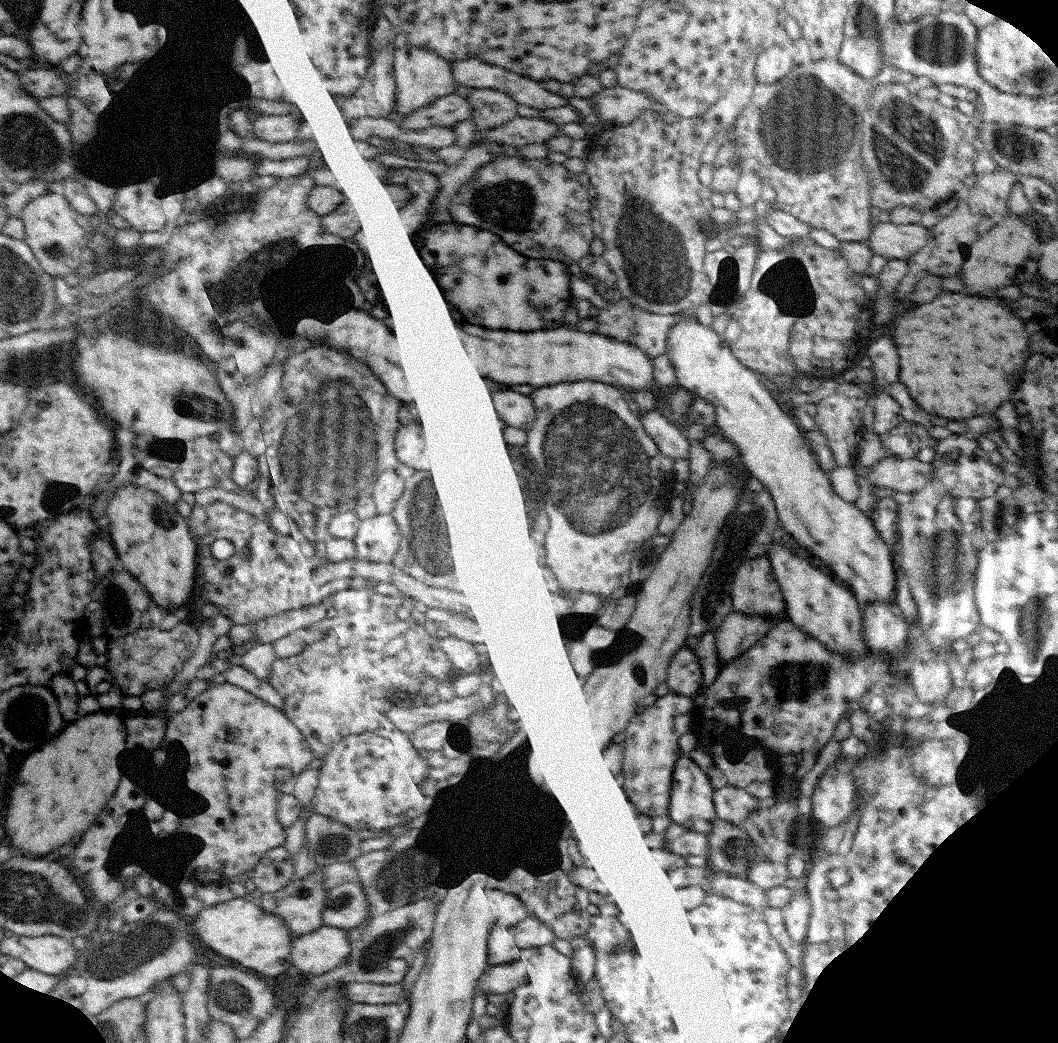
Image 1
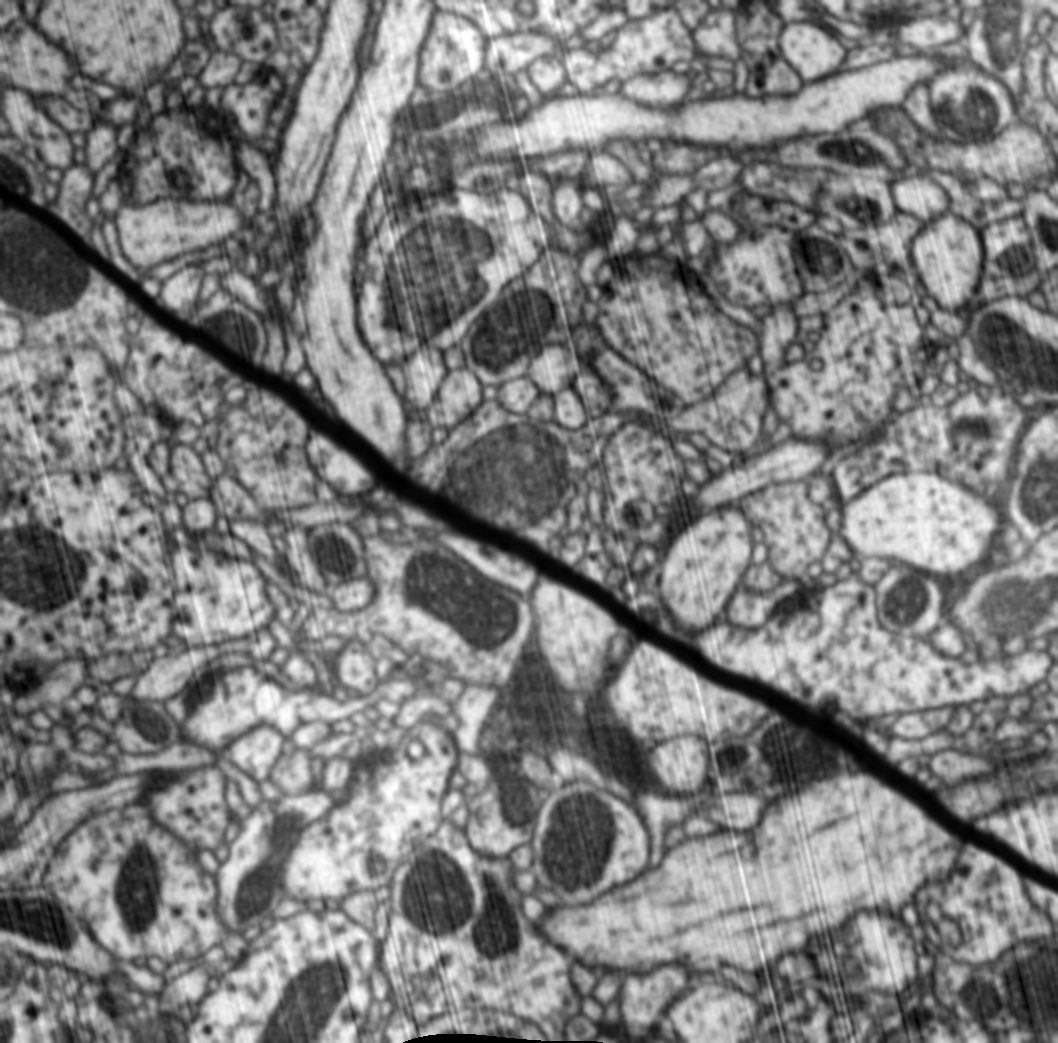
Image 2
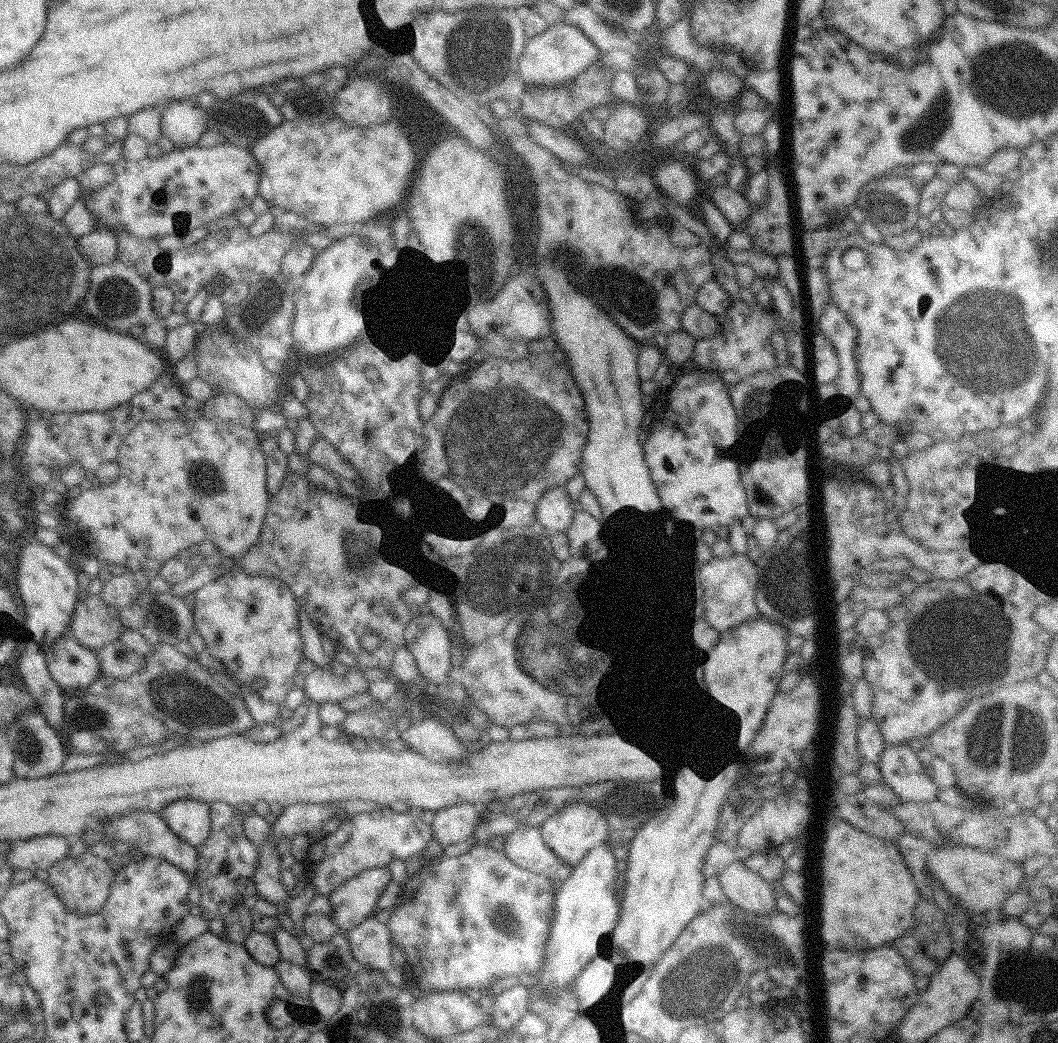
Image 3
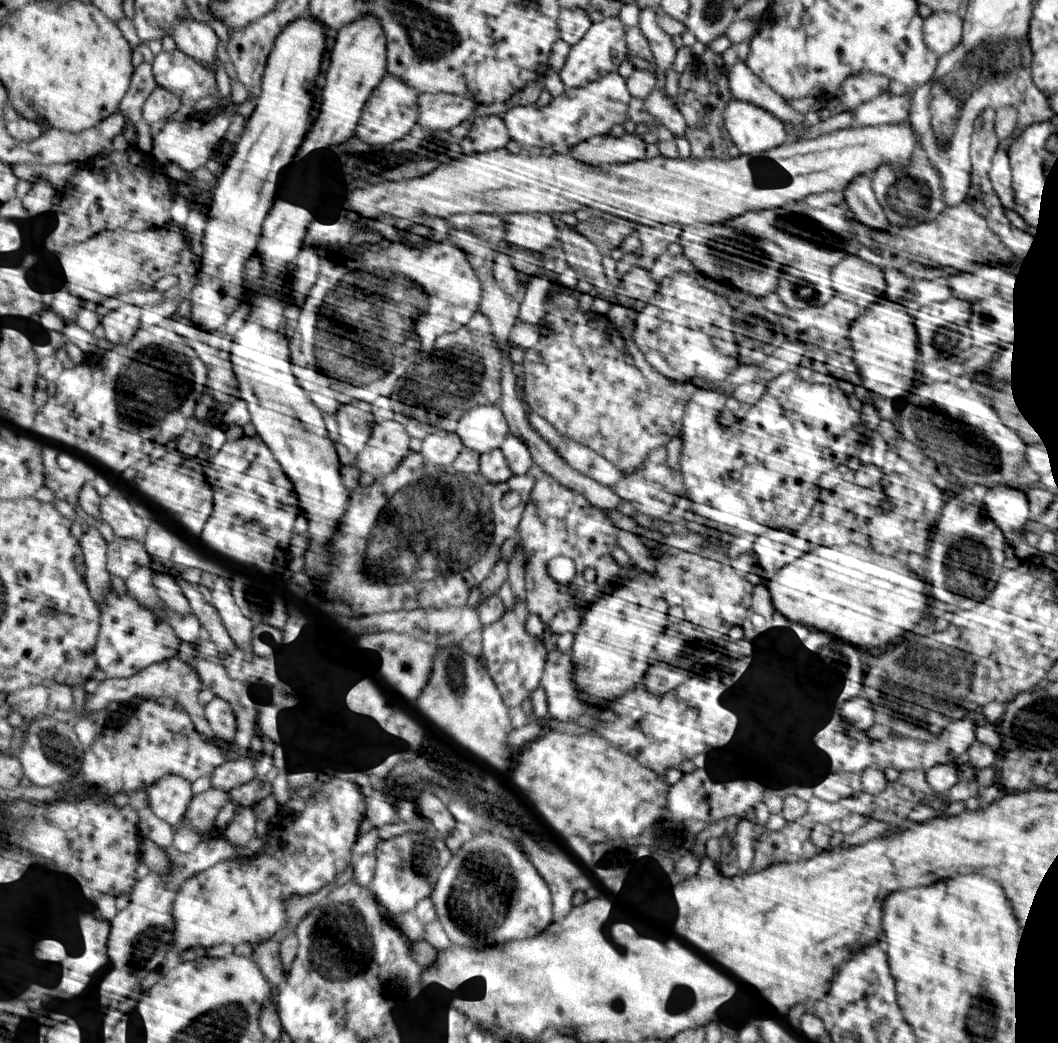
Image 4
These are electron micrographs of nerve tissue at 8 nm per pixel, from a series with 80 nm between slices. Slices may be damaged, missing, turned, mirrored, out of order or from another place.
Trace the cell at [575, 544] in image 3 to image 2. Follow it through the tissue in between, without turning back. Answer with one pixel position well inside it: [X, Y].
[427, 373]

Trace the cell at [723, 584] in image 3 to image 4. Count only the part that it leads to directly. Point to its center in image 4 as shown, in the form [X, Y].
[215, 348]

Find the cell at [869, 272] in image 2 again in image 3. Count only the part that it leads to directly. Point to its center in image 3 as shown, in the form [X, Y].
[93, 627]

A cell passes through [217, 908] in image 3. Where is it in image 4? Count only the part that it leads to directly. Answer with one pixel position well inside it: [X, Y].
[702, 93]

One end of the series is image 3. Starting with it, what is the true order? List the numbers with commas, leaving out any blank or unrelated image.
3, 1, 4, 2

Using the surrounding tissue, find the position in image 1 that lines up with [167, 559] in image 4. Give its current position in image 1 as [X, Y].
[476, 146]

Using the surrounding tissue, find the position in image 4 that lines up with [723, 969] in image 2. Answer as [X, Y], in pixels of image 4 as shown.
[616, 1033]

